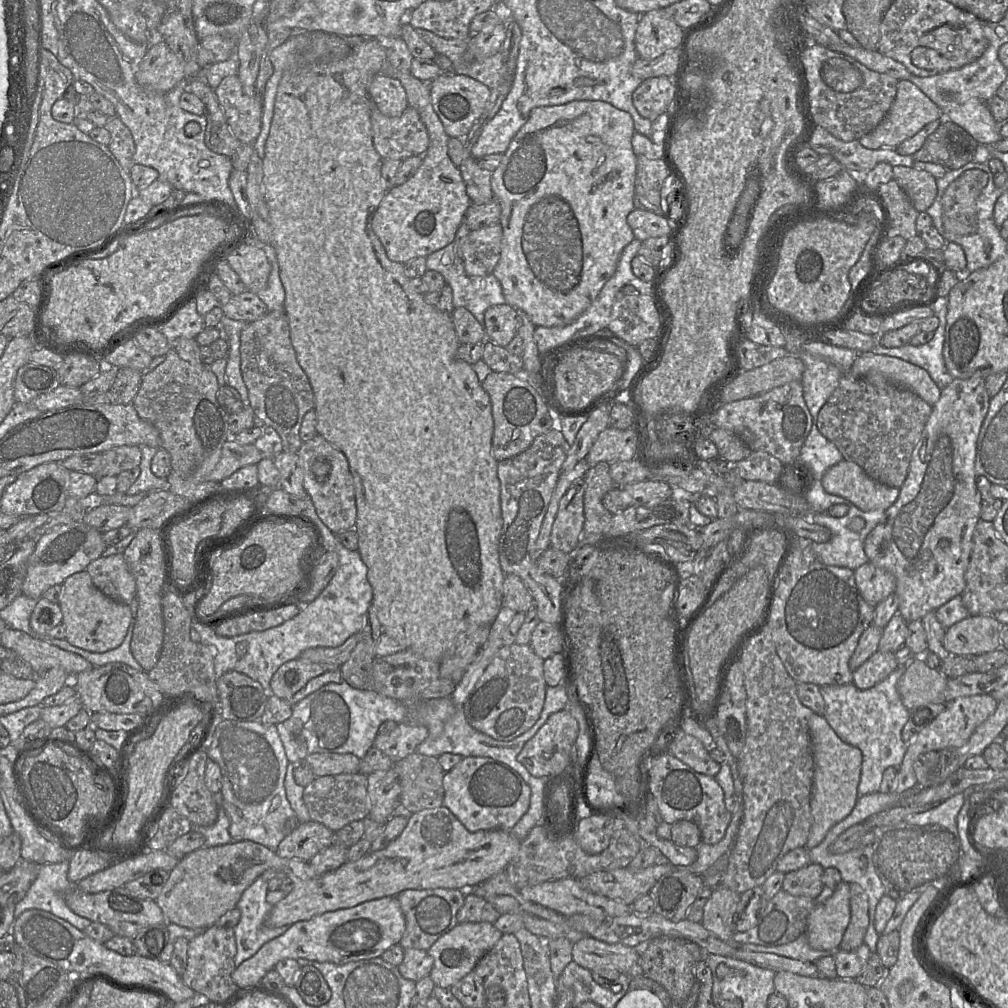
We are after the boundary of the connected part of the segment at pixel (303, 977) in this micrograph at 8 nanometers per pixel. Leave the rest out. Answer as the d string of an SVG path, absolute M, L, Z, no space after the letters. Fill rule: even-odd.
M313 965L301 966L294 987L301 998L312 1006L321 1006L331 997L327 982Z

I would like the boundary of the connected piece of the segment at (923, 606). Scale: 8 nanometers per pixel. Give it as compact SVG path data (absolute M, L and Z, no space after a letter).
M954 378L942 389L940 399L933 406L913 450L908 475L900 487L897 500L864 541L869 562L895 576L898 613L907 623L921 620L928 612L936 611L953 597L961 595L965 588L972 538L981 519L981 493L976 485L975 472L977 441L990 401L983 378Z

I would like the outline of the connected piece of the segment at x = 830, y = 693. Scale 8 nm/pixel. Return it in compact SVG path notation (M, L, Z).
M897 667L875 686L861 690L853 683L820 686L825 701L824 717L836 734L846 743L863 753L862 770L858 786L859 796L879 791L883 772L888 767L899 768L908 749L902 730L910 715L902 703L897 684L904 667Z

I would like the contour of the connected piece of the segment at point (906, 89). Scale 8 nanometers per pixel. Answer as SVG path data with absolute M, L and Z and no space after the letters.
M899 80L894 102L882 122L870 133L861 137L860 144L869 149L895 148L914 136L928 123L943 119L940 108L909 80Z

